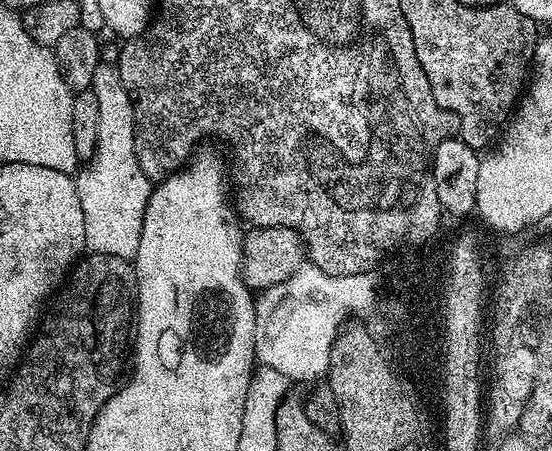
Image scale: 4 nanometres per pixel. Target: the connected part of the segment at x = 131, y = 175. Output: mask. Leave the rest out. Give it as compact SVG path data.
M100 64L96 68L96 76L94 77L94 84L92 87L96 101L100 103L100 136L98 137L98 146L94 149L93 158L89 159L88 166L90 170L85 168L79 169L76 174L76 181L78 184L78 195L80 196L80 208L84 208L84 236L86 237L86 250L96 254L107 254L108 256L120 256L127 260L133 259L134 253L140 248L140 232L144 224L144 212L146 205L150 199L150 191L152 189L152 179L144 173L140 168L140 160L136 160L136 148L134 147L134 109L130 103L128 92L124 88L124 84L118 75L117 65Z

